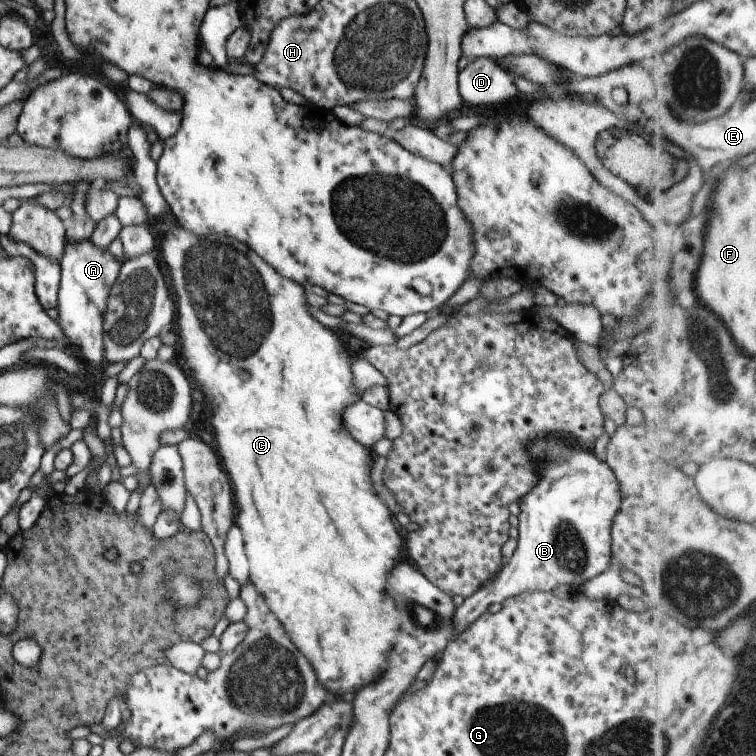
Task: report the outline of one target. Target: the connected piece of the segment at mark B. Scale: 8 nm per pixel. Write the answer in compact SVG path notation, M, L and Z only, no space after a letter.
M550 436L546 440L536 440L534 444L530 444L530 454L534 460L538 460L540 480L518 502L520 513L517 547L506 565L490 582L478 589L472 596L465 597L464 602L456 607L452 622L454 622L454 632L457 635L462 634L468 626L472 626L476 617L482 616L488 610L488 606L494 602L502 604L506 598L512 598L526 590L548 592L554 591L554 588L558 586L568 586L576 592L585 582L608 570L613 564L611 528L614 516L621 509L622 492L608 464L595 456L592 448L586 450L585 447L578 446L578 442L566 442L556 436L554 438Z

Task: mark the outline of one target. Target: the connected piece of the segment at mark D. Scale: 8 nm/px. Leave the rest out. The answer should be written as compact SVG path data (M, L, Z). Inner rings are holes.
M490 56L474 59L458 76L458 90L464 106L478 108L504 104L521 95L513 76L496 59Z

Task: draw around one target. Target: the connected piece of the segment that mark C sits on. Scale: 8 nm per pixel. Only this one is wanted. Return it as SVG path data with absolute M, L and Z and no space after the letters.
M176 226L162 240L160 260L164 262L164 266L168 266L168 272L172 278L170 280L172 294L176 294L177 336L180 336L182 340L180 342L182 350L178 351L184 356L188 368L194 374L196 384L200 386L204 398L208 400L210 424L216 432L214 434L216 452L232 482L234 504L236 504L236 524L244 536L244 546L250 560L250 580L254 582L256 590L262 594L262 598L270 606L272 614L284 626L286 634L296 644L300 654L308 658L308 662L312 664L318 676L318 682L322 682L322 688L330 690L336 696L356 694L362 686L376 682L382 676L382 670L386 670L388 654L398 644L398 630L402 626L402 620L396 612L394 602L386 598L386 588L388 588L386 580L390 570L402 560L404 540L398 532L398 526L394 522L390 508L384 504L384 500L380 500L380 496L374 490L374 482L370 478L370 470L372 470L370 450L362 446L360 442L356 442L350 436L350 432L346 432L342 422L342 412L361 399L360 392L352 384L351 365L354 355L348 349L346 350L344 342L334 330L322 326L316 318L312 318L304 288L300 284L282 278L254 250L250 250L246 244L238 242L236 238L226 238L226 236L198 238L196 234L190 234L188 230Z

